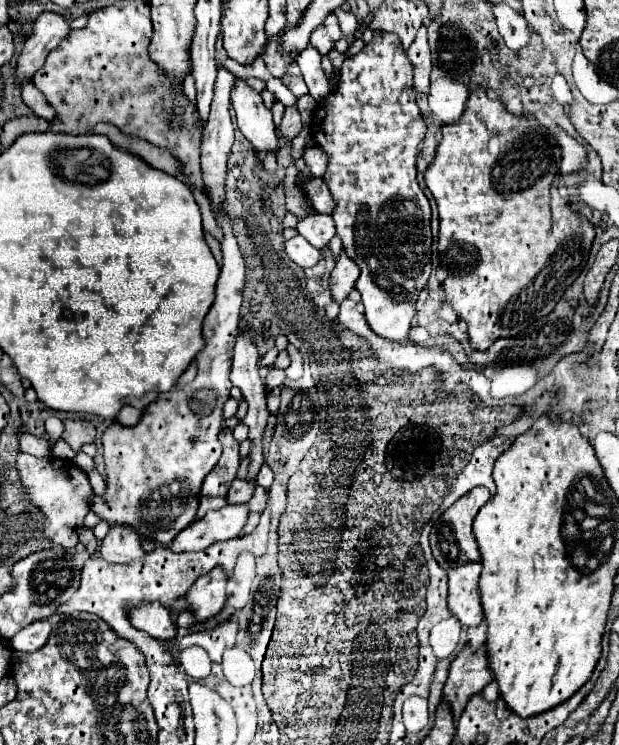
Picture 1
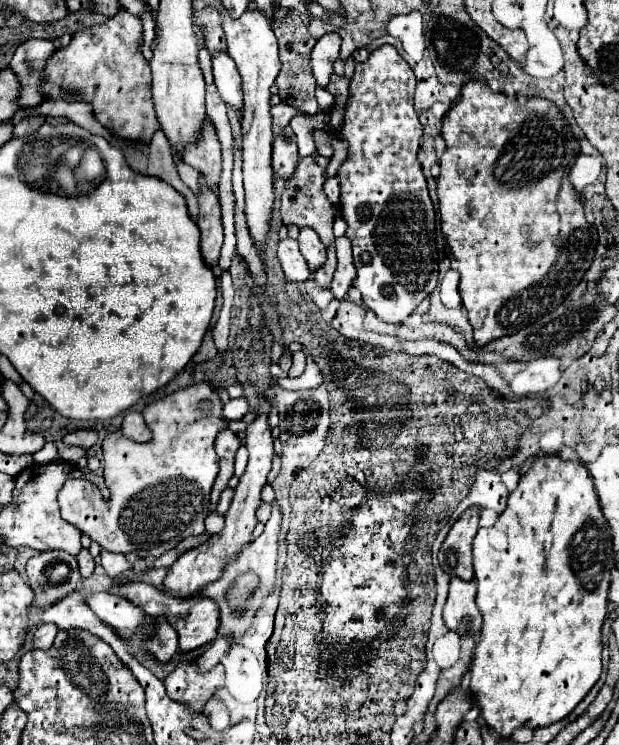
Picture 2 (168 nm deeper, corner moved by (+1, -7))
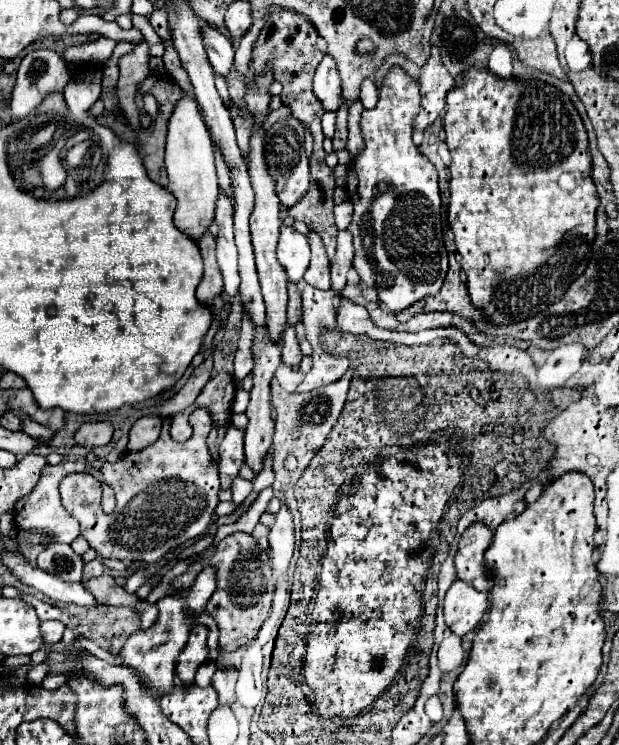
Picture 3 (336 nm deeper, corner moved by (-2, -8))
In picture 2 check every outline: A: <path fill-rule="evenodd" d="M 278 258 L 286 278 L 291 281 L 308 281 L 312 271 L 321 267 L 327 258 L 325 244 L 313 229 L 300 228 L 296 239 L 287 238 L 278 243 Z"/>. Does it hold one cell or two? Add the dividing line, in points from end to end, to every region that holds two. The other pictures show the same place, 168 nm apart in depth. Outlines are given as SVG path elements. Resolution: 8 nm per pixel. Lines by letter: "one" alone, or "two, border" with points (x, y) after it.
A: two, border (296, 240), (300, 252), (311, 271)

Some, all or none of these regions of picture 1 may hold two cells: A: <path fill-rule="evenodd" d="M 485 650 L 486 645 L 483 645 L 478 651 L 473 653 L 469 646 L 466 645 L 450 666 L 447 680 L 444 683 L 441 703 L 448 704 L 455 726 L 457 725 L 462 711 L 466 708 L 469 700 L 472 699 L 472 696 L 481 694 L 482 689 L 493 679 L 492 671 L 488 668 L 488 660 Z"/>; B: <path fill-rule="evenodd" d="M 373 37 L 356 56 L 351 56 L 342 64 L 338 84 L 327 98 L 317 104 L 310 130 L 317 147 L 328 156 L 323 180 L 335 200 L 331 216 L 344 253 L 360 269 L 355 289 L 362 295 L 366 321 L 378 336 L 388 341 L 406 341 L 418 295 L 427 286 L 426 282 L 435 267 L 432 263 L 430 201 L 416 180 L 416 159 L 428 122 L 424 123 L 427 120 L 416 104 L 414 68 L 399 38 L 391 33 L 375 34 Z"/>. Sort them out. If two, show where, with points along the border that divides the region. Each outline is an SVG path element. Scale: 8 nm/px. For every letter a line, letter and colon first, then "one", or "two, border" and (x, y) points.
A: one
B: one

